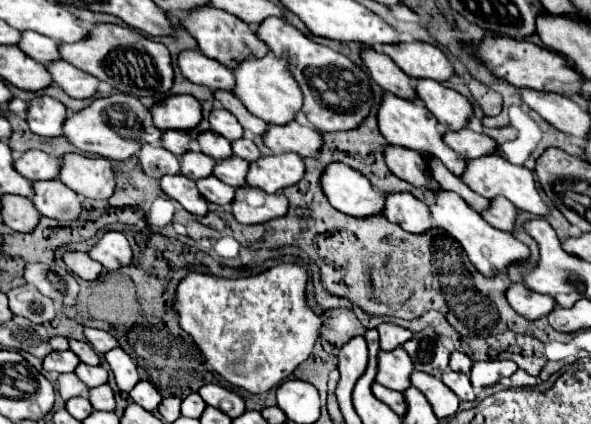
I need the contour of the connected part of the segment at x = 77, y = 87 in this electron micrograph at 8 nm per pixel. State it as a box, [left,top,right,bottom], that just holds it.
[46,59,98,99]

